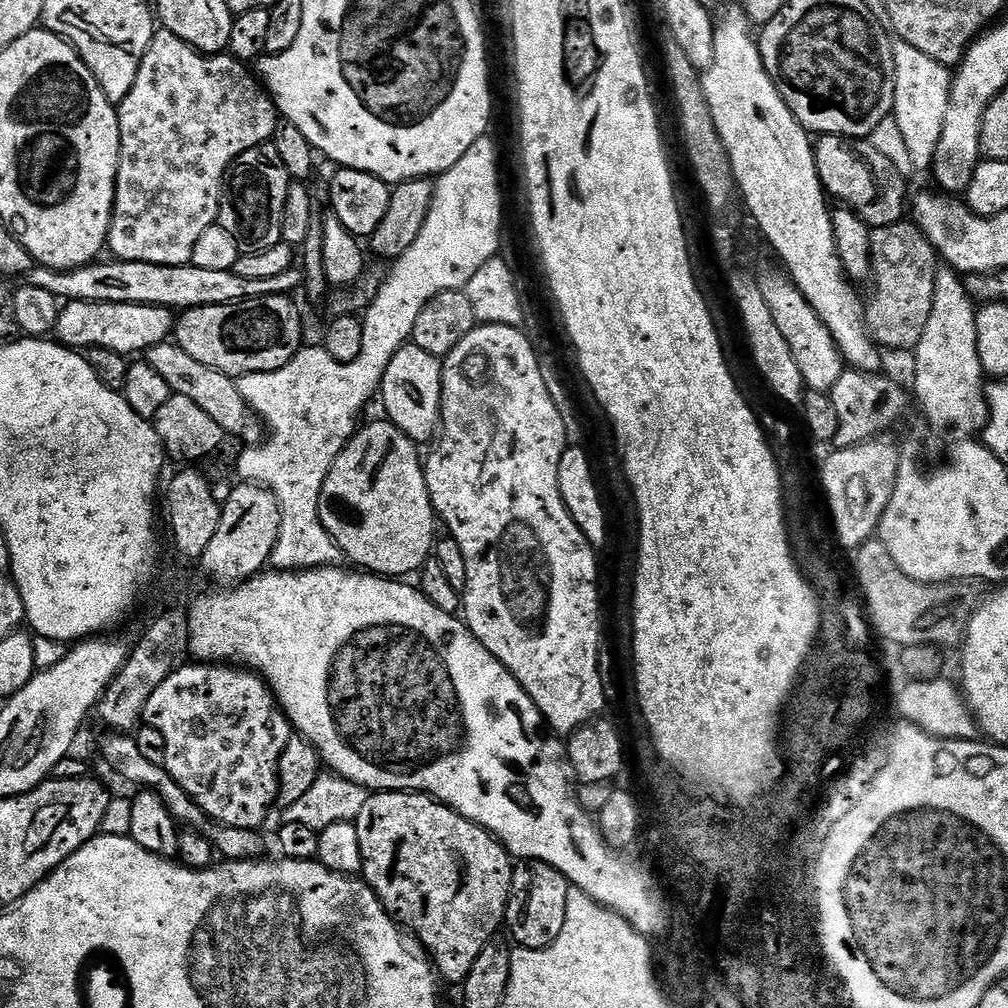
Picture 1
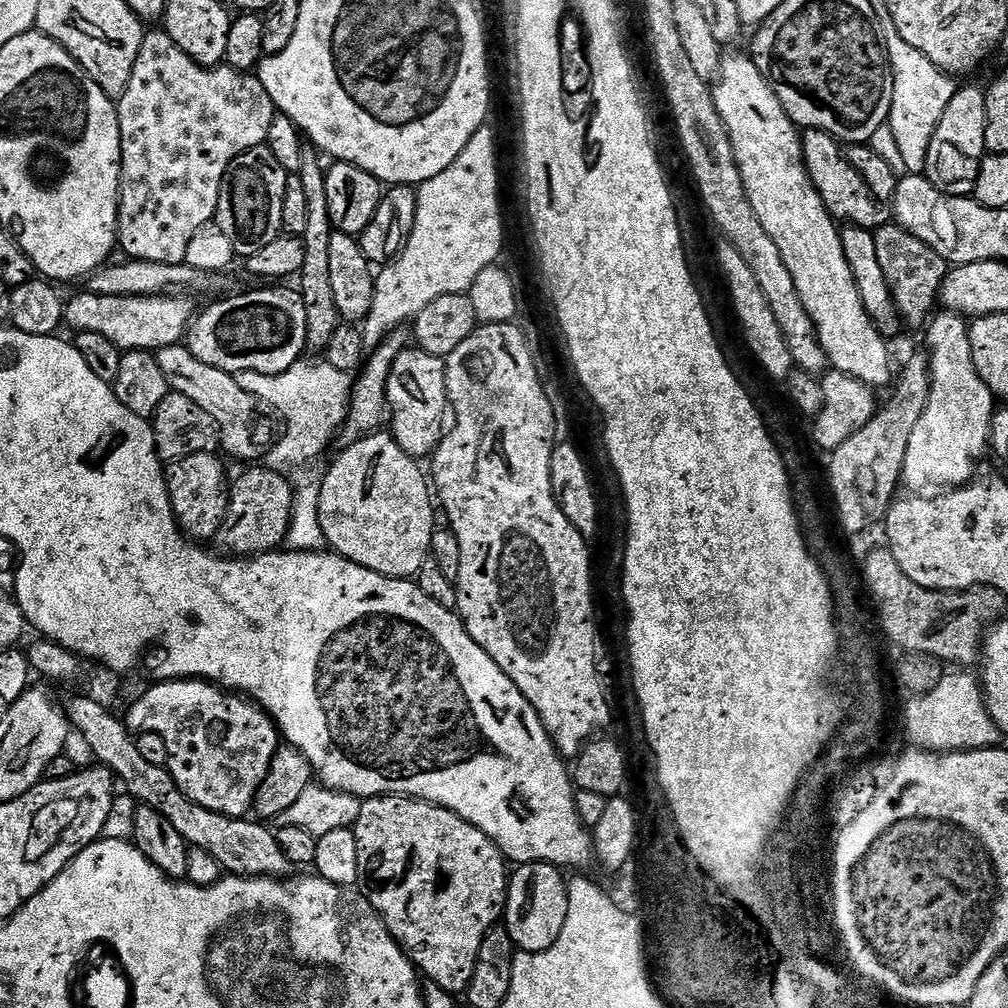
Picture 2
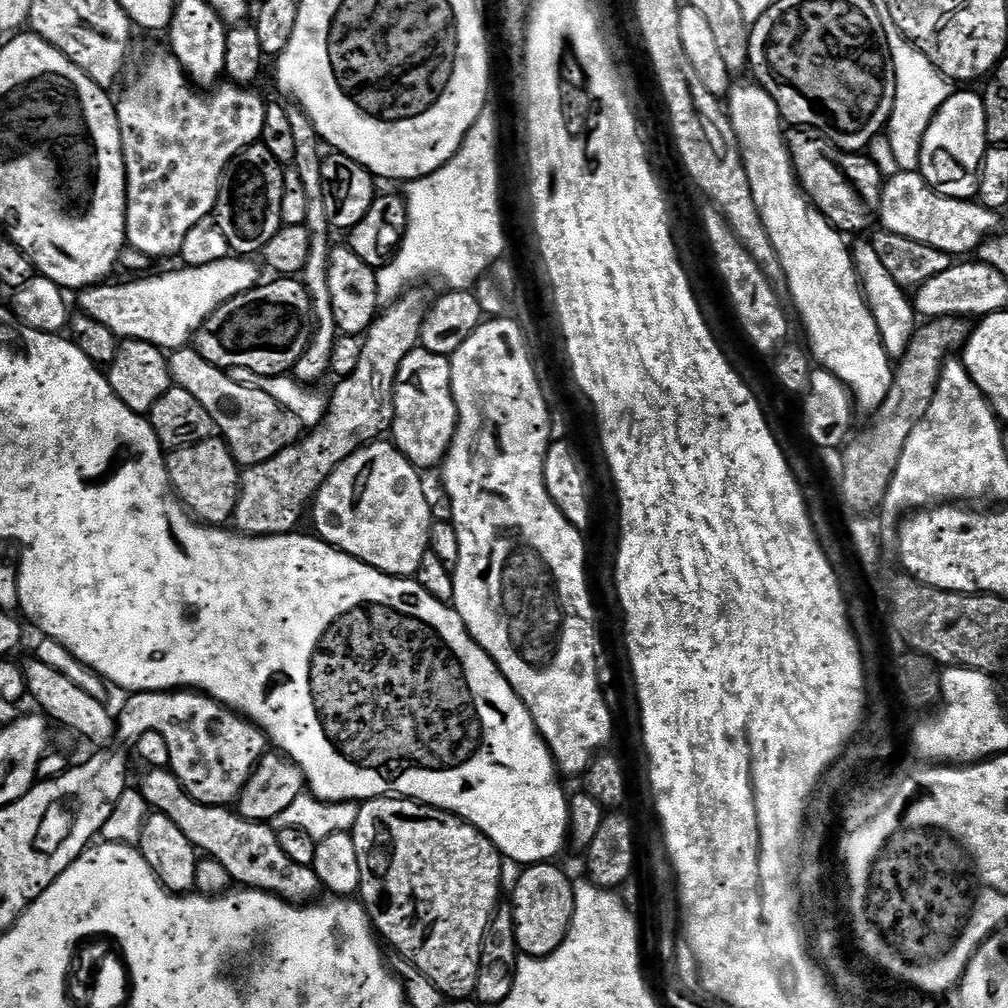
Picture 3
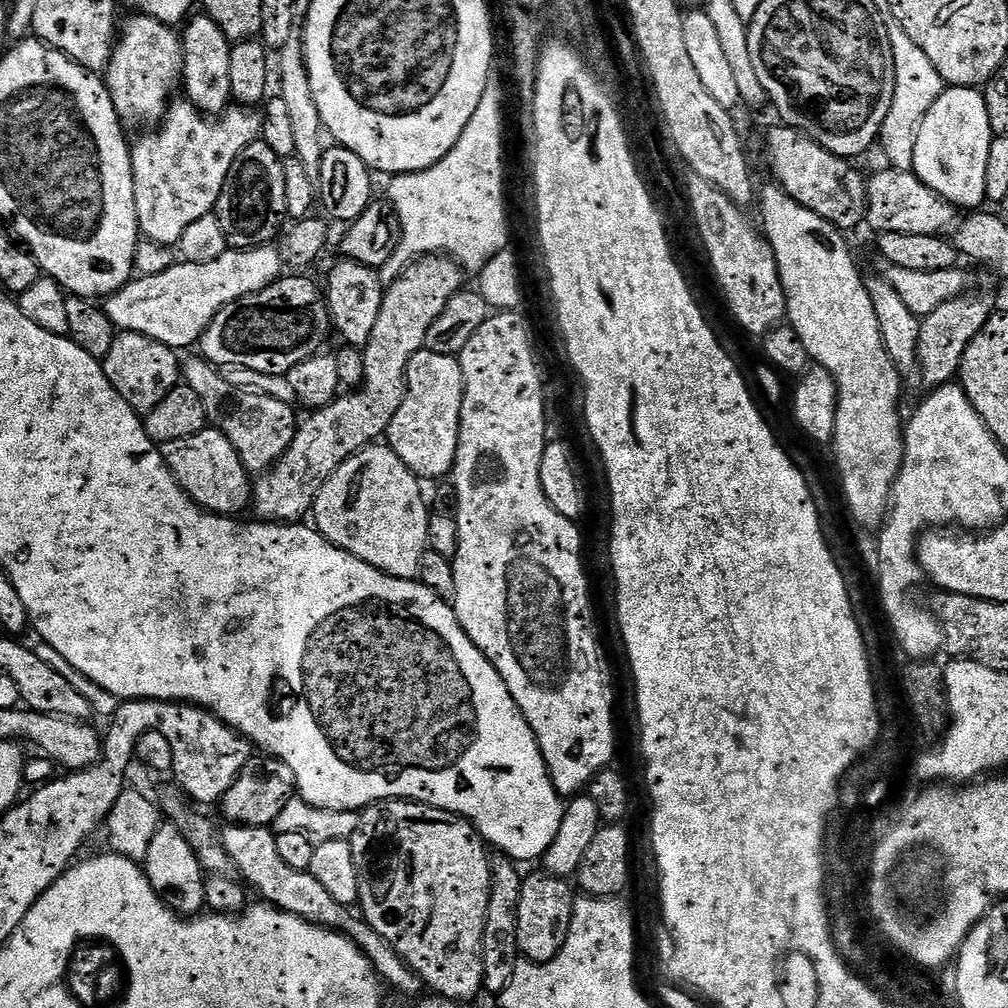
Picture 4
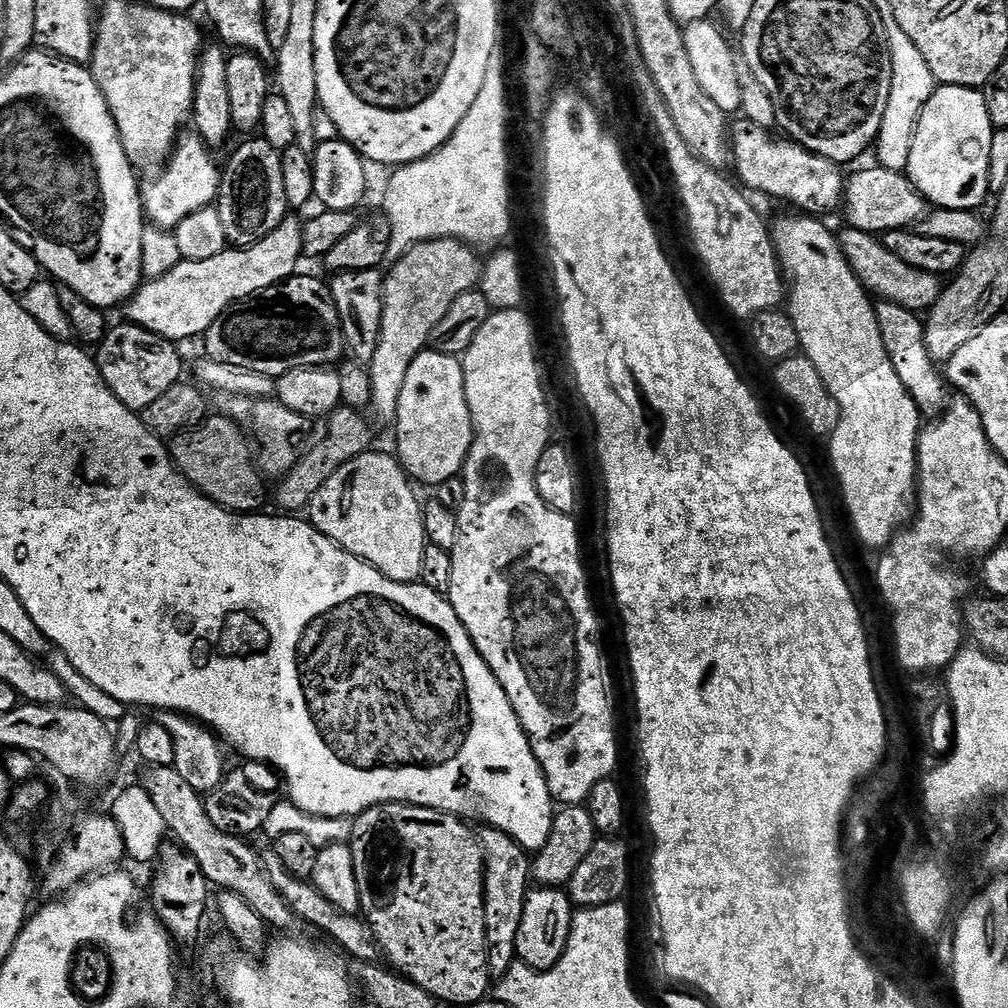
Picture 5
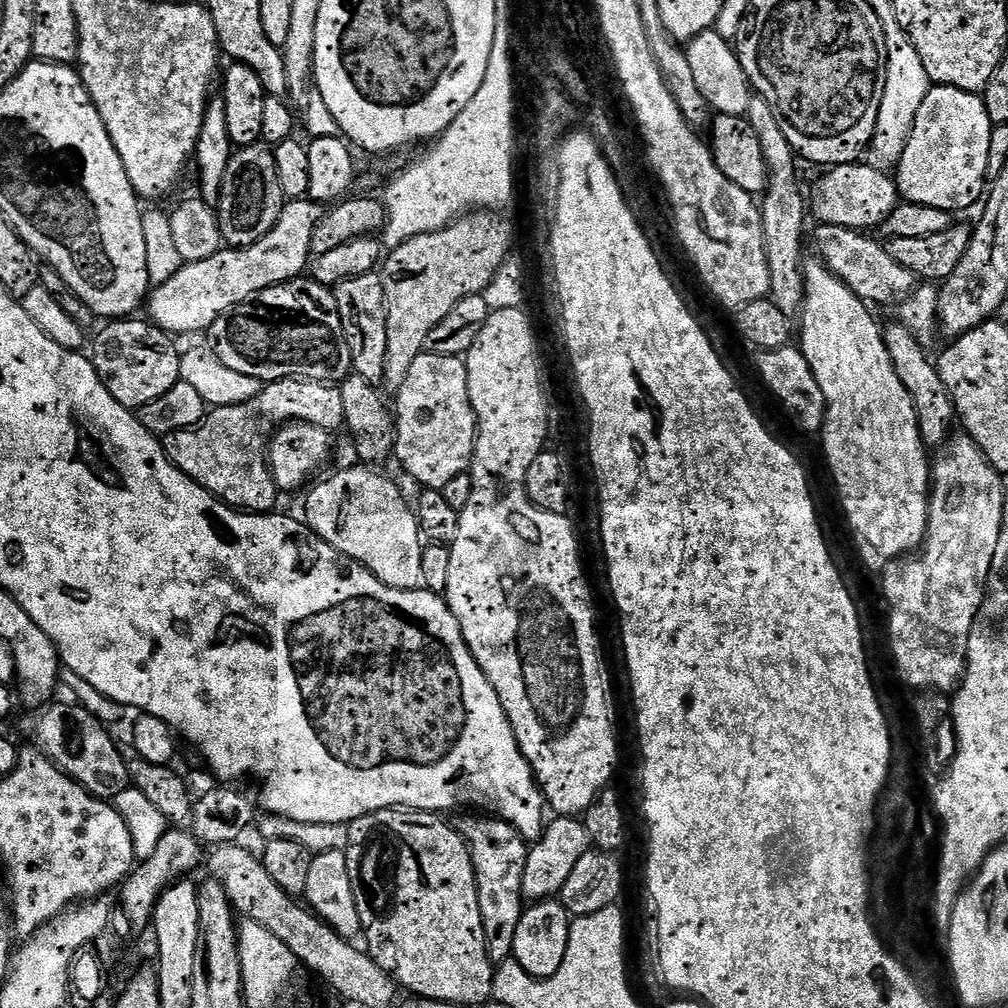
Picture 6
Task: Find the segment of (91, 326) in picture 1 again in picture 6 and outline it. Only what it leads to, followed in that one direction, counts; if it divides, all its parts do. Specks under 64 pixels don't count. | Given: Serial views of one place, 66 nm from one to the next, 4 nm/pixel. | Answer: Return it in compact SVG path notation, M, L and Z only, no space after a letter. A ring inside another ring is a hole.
M311 198L287 201L278 222L262 239L255 240L247 248L221 250L202 262L184 264L168 281L151 289L146 300L146 309L148 308L149 312L147 315L151 323L169 334L177 334L176 332L204 334L223 312L252 299L254 293L266 290L275 284L285 284L287 280L297 279L303 273L300 271L303 268L305 271L309 267L314 230L318 226L321 215L321 205Z

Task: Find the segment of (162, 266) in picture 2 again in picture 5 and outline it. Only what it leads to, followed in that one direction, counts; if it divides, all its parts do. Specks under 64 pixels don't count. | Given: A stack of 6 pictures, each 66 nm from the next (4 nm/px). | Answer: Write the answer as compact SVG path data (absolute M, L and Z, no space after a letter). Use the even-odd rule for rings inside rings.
M195 134L181 135L167 164L143 181L140 197L147 223L156 228L175 230L180 222L203 208L211 208L220 194L221 165L216 165L213 149Z

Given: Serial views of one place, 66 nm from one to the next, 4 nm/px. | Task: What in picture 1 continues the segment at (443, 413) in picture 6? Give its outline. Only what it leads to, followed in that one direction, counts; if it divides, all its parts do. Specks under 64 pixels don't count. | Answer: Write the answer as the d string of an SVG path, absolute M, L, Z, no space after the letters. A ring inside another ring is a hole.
M409 342L390 358L384 371L384 379L380 381L378 392L381 397L384 395L387 419L391 420L394 426L398 426L398 430L402 430L410 439L416 441L417 445L427 445L441 427L442 377L444 365L441 357L426 354L426 350Z

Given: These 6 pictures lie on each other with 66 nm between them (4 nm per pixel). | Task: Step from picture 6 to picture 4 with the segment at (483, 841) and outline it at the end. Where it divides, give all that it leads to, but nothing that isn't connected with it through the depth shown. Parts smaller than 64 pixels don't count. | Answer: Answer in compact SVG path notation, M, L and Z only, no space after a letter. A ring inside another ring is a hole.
M496 854L491 857L492 881L490 882L490 902L486 910L486 922L482 934L482 974L484 975L485 993L498 994L510 986L510 978L514 978L514 966L521 959L520 947L518 946L518 902L522 898L522 872L519 872L517 865L503 854Z

